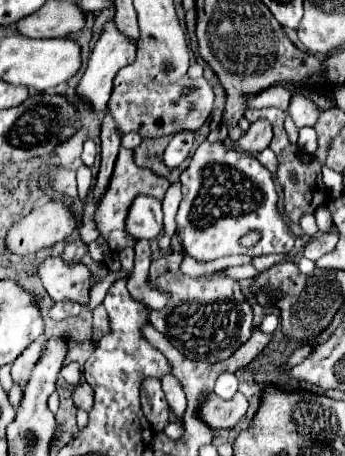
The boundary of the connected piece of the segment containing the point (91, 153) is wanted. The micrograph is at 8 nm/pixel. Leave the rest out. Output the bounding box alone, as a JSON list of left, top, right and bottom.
[81,139,97,167]

